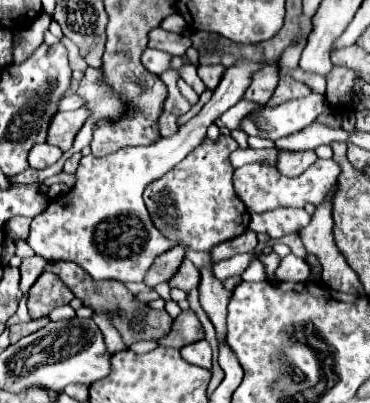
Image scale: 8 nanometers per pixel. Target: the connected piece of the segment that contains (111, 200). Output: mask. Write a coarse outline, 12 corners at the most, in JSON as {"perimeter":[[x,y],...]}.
{"perimeter":[[266,65],[226,68],[170,138],[82,156],[30,248],[94,280],[142,282],[178,246],[144,188],[202,144]]}

